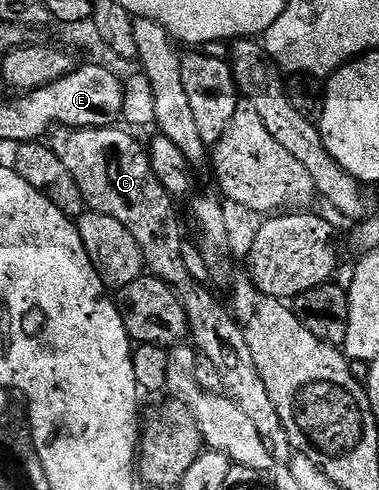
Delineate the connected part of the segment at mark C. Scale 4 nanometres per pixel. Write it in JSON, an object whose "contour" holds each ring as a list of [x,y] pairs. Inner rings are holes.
{"contour":[[[58,127],[49,134],[48,144],[52,151],[56,151],[56,155],[60,155],[60,163],[68,167],[72,179],[76,179],[76,184],[80,186],[80,191],[84,191],[87,206],[93,212],[108,215],[116,219],[116,223],[122,224],[128,235],[136,239],[142,252],[143,266],[148,270],[149,276],[158,277],[173,287],[186,317],[190,320],[189,336],[199,354],[216,369],[221,381],[221,392],[243,409],[248,419],[255,424],[260,437],[269,443],[276,459],[289,462],[294,452],[287,431],[280,423],[275,404],[260,378],[252,349],[246,342],[246,332],[234,320],[231,310],[227,306],[225,309],[214,298],[213,291],[209,289],[211,286],[197,281],[189,273],[184,264],[184,238],[178,213],[174,210],[175,198],[164,191],[160,179],[156,179],[150,166],[149,152],[144,148],[143,142],[141,145],[132,134],[134,133],[122,127]]]}

